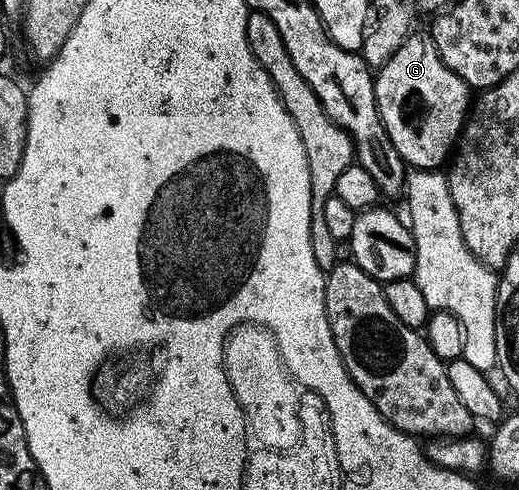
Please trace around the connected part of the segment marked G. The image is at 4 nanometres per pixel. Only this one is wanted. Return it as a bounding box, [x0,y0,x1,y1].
[375,30,473,169]

